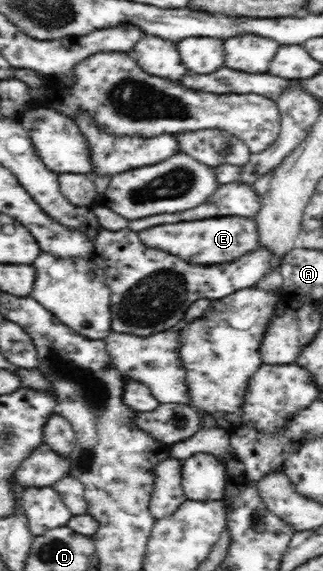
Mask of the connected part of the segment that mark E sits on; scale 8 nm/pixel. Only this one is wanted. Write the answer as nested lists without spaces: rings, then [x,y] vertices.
[[[223,216],[219,219],[215,217],[215,219],[201,219],[201,221],[189,221],[189,223],[185,221],[185,223],[151,227],[151,229],[141,231],[139,237],[147,247],[165,249],[173,255],[183,257],[185,262],[203,266],[233,261],[259,246],[259,228],[255,219],[240,216]]]

